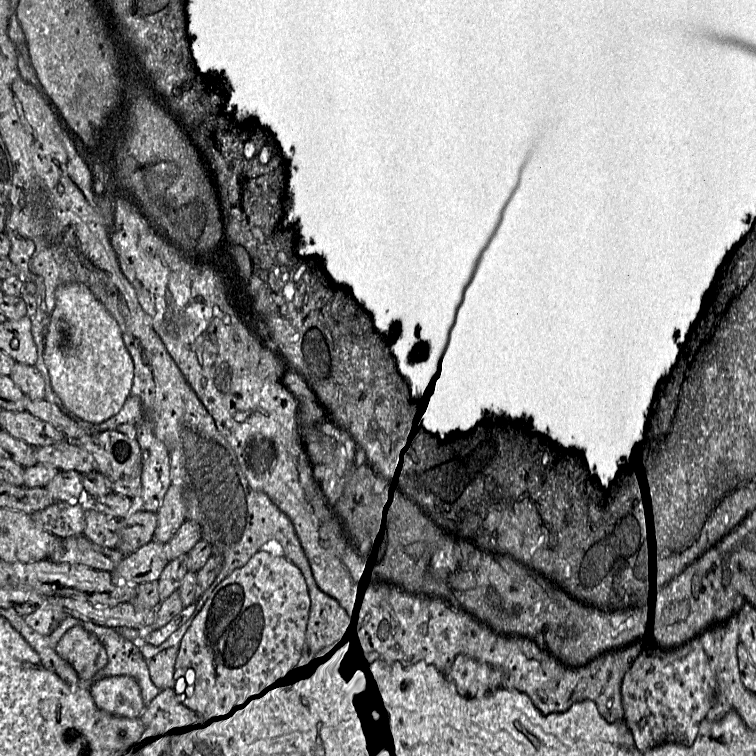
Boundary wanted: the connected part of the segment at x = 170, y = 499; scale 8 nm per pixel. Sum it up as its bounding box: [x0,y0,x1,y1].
[153,484,187,543]

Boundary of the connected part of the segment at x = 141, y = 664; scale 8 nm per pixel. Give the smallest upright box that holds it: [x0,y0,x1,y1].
[47,614,159,703]

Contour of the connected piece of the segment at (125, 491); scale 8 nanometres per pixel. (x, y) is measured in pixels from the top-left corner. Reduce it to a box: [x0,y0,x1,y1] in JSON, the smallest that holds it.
[74,431,142,502]

